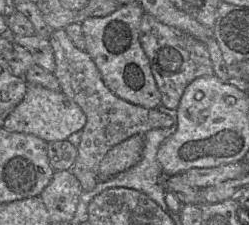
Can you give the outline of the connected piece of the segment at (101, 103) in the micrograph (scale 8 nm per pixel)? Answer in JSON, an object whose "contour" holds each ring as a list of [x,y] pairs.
{"contour":[[[65,29],[52,30],[49,41],[55,58],[53,74],[59,82],[60,90],[75,102],[86,116],[86,123],[81,130],[77,156],[71,171],[77,177],[82,190],[88,192],[98,183],[100,163],[113,146],[131,136],[144,134],[156,128],[170,127],[172,119],[157,108],[147,109],[116,96],[105,85],[97,66],[88,53],[73,44]]]}

